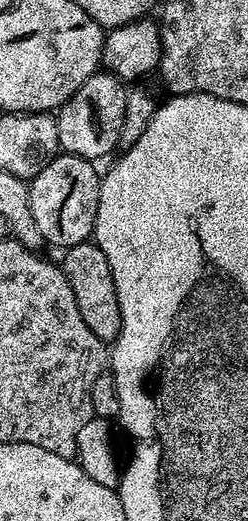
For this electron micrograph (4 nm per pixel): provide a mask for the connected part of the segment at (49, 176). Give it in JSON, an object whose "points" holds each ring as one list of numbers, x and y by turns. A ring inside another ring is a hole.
{"points":[[62,152,28,182,31,215,50,246,68,247,92,238,101,194,102,174,97,168,92,161]]}

